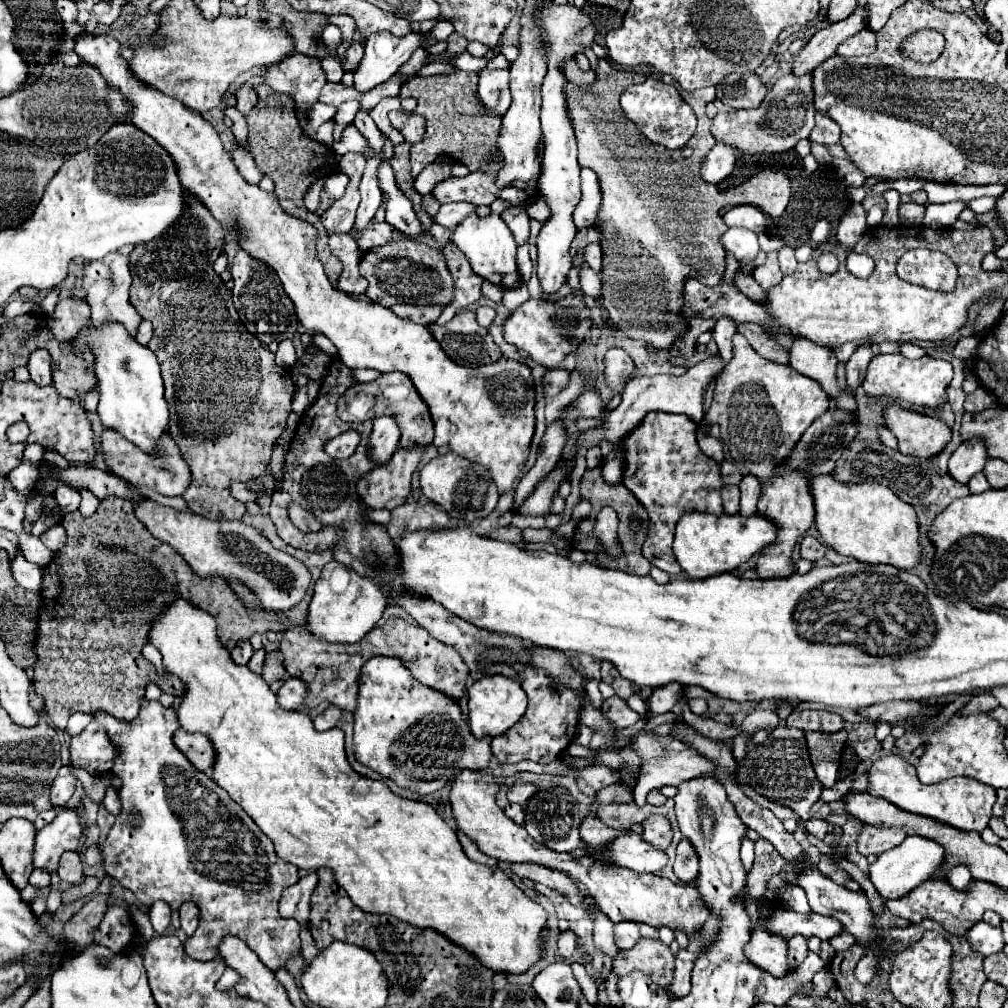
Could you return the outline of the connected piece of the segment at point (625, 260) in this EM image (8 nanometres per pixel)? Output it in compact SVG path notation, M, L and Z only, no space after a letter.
M600 59L594 71L598 75L594 87L582 91L574 83L570 83L566 97L568 97L570 117L574 121L574 133L578 139L578 163L582 167L590 167L596 171L602 189L602 205L596 221L596 227L606 237L602 241L604 261L600 273L602 305L608 311L608 319L620 329L624 337L642 339L658 351L670 351L674 343L688 333L688 319L682 315L684 283L688 279L698 279L708 287L722 283L724 247L720 239L728 227L720 211L726 211L728 207L734 205L748 203L760 207L770 217L780 217L788 205L790 181L780 169L758 169L758 173L754 173L754 177L748 177L744 185L728 189L726 201L722 201L722 189L718 185L710 185L708 181L702 181L700 175L700 167L706 153L710 153L710 149L716 145L710 133L712 119L708 119L706 115L706 105L714 101L714 95L710 91L700 91L700 109L704 109L704 125L698 125L696 135L692 135L692 139L688 141L690 155L686 159L682 157L682 151L670 151L662 145L650 143L646 137L640 135L634 123L622 115L620 95L628 85L646 81L646 75L616 69L608 59Z

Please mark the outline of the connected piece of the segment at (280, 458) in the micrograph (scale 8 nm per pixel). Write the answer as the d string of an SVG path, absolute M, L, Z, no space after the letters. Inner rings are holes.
M274 447L274 455L272 455L270 463L268 463L270 471L274 473L274 477L278 477L278 475L280 475L280 467L282 467L282 463L284 463L284 451L282 451L282 449L278 449L278 447Z

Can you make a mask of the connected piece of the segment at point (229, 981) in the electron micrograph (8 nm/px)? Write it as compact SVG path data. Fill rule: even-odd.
M227 967L217 982L216 987L221 991L225 991L233 988L240 979L240 975L234 969Z

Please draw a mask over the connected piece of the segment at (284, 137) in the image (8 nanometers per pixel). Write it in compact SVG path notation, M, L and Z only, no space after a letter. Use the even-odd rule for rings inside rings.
M258 85L258 105L252 109L248 121L248 145L250 153L262 173L266 173L274 181L274 193L286 213L312 221L312 213L304 205L304 195L308 187L318 181L338 173L336 155L324 143L308 137L298 125L296 111L292 109L292 97L272 91L268 85Z

